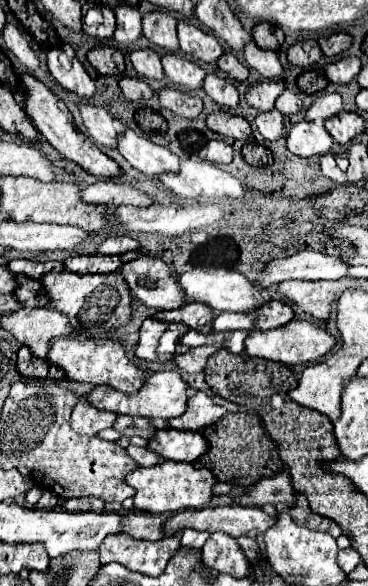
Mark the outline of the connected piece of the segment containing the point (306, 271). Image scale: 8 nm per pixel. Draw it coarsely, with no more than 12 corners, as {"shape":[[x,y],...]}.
{"shape":[[324,252],[272,260],[262,290],[284,280],[338,280],[348,266]]}

